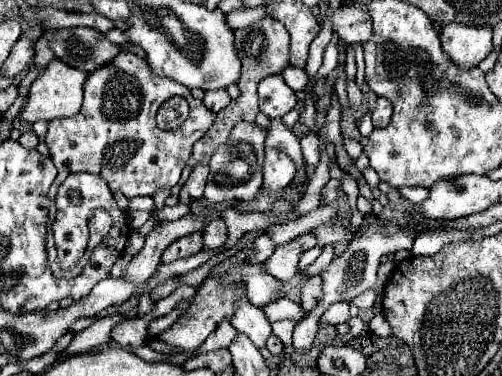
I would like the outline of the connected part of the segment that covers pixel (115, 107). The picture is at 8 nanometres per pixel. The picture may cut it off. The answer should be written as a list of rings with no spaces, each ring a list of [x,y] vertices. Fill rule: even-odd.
[[[119,52],[119,58],[97,68],[85,80],[83,110],[75,118],[57,118],[49,122],[45,142],[59,170],[57,184],[59,180],[65,180],[73,172],[91,172],[91,174],[101,176],[111,186],[113,192],[119,192],[127,198],[153,196],[159,188],[173,188],[179,182],[181,172],[191,156],[193,144],[205,134],[207,128],[211,128],[213,120],[215,120],[215,112],[209,110],[201,100],[195,100],[189,88],[181,86],[175,80],[155,78],[143,58],[139,58],[133,52]],[[171,96],[183,96],[189,102],[189,118],[183,122],[183,132],[181,130],[167,132],[167,130],[157,128],[155,124],[157,108]]]

